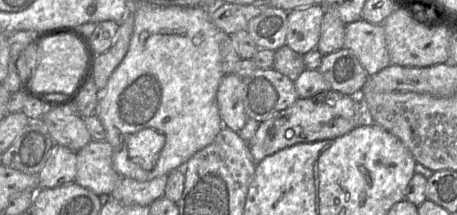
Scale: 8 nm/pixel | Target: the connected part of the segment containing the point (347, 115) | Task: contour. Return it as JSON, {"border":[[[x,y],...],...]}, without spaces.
{"border":[[[329,90],[315,94],[311,98],[298,99],[288,108],[260,122],[248,147],[255,163],[262,161],[282,149],[298,143],[317,142],[334,139],[352,131],[366,121],[366,112],[355,96],[344,95]]]}

